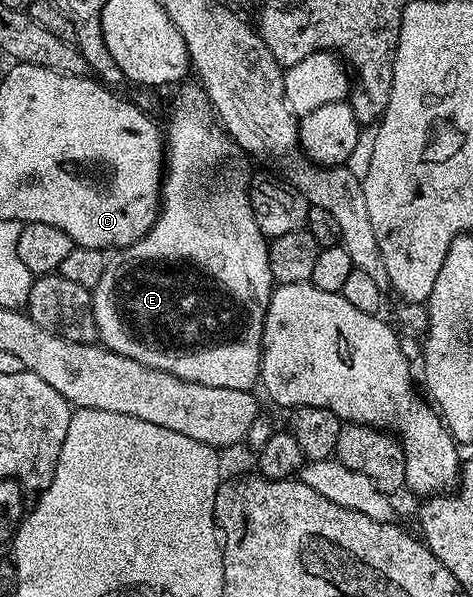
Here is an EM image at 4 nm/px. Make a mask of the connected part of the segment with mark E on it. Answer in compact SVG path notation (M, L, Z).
M200 86L176 88L177 96L173 99L173 108L169 111L169 120L163 123L163 182L157 219L154 220L148 233L129 247L120 248L117 255L106 262L103 277L99 277L99 285L91 288L93 296L93 316L97 326L97 339L109 350L123 357L131 357L144 367L156 371L166 371L188 383L211 385L219 389L243 389L253 391L261 377L261 329L265 324L265 309L269 304L269 296L273 294L275 280L269 264L269 243L264 233L255 225L255 213L249 200L249 184L251 182L250 160L244 151L229 138L221 126L209 99Z

